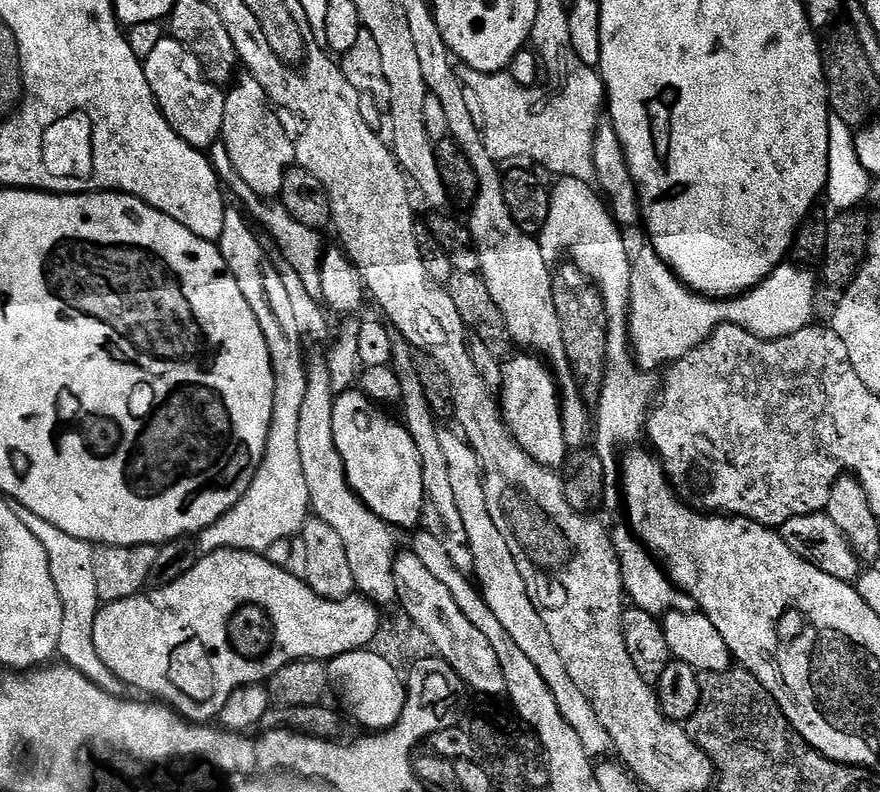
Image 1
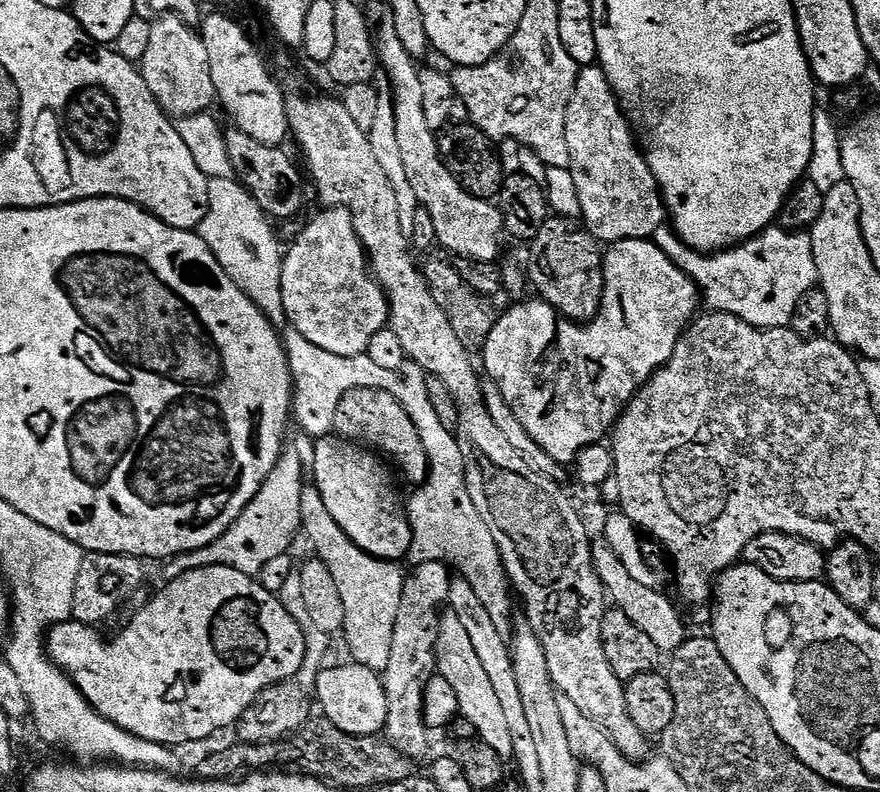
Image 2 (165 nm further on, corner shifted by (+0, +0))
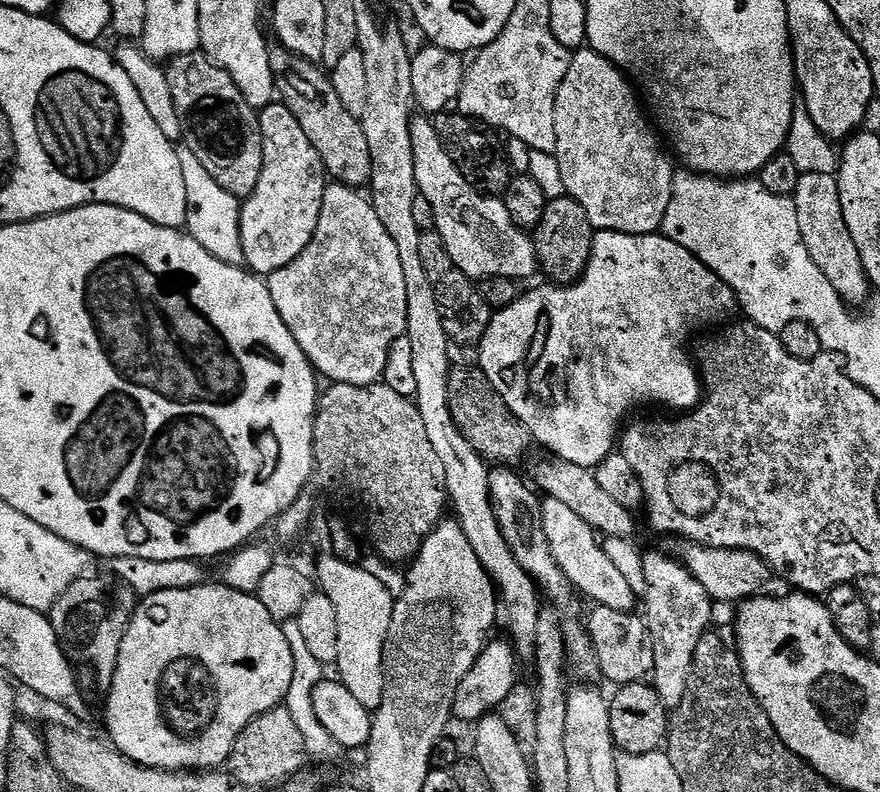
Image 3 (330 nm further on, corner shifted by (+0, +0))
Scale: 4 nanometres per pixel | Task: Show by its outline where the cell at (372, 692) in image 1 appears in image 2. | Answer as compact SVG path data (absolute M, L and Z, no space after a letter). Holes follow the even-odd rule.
M355 662L340 664L337 668L325 666L321 668L314 700L322 711L323 719L334 722L338 730L346 730L346 734L355 736L378 736L386 729L386 690L381 673L370 670Z

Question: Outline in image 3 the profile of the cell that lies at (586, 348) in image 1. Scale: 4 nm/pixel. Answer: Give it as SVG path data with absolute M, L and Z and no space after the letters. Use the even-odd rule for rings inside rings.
M567 194L557 200L549 200L542 214L542 222L534 229L536 246L536 262L541 273L549 276L556 286L574 284L586 270L592 257L592 237L594 229L590 218L586 218L586 210L578 206L578 202Z

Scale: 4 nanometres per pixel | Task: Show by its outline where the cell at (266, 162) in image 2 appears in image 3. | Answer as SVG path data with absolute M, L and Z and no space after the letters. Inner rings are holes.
M199 51L188 56L177 56L167 69L168 86L174 102L174 110L178 114L178 122L182 126L182 144L202 162L206 174L237 198L247 198L258 186L258 178L262 178L264 169L264 139L260 133L260 117L242 98L242 90L234 86L234 78L226 74L207 56Z

